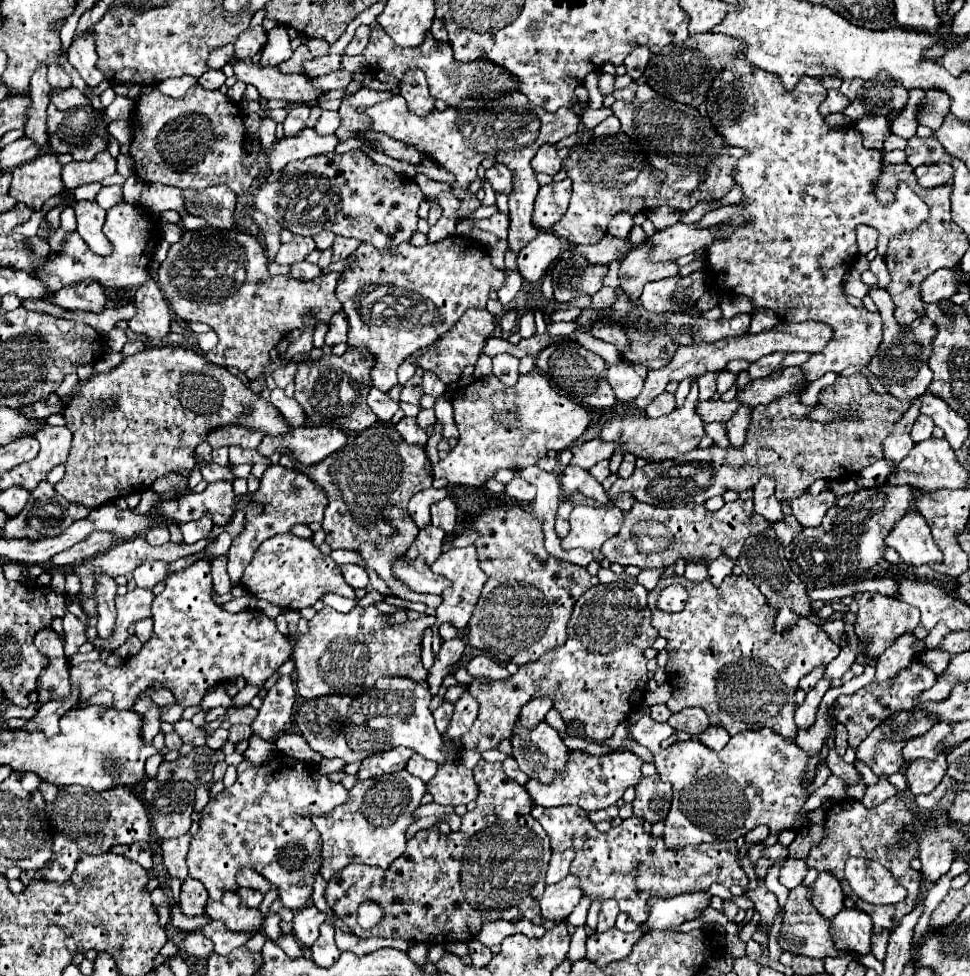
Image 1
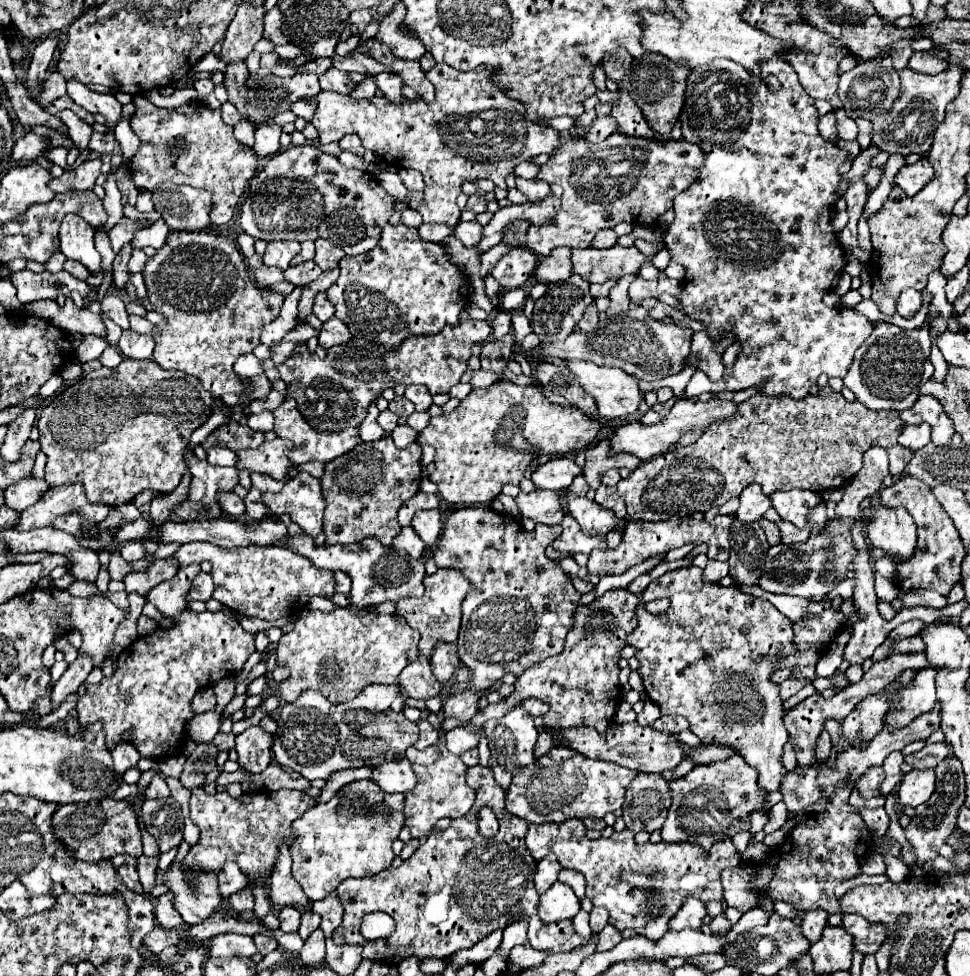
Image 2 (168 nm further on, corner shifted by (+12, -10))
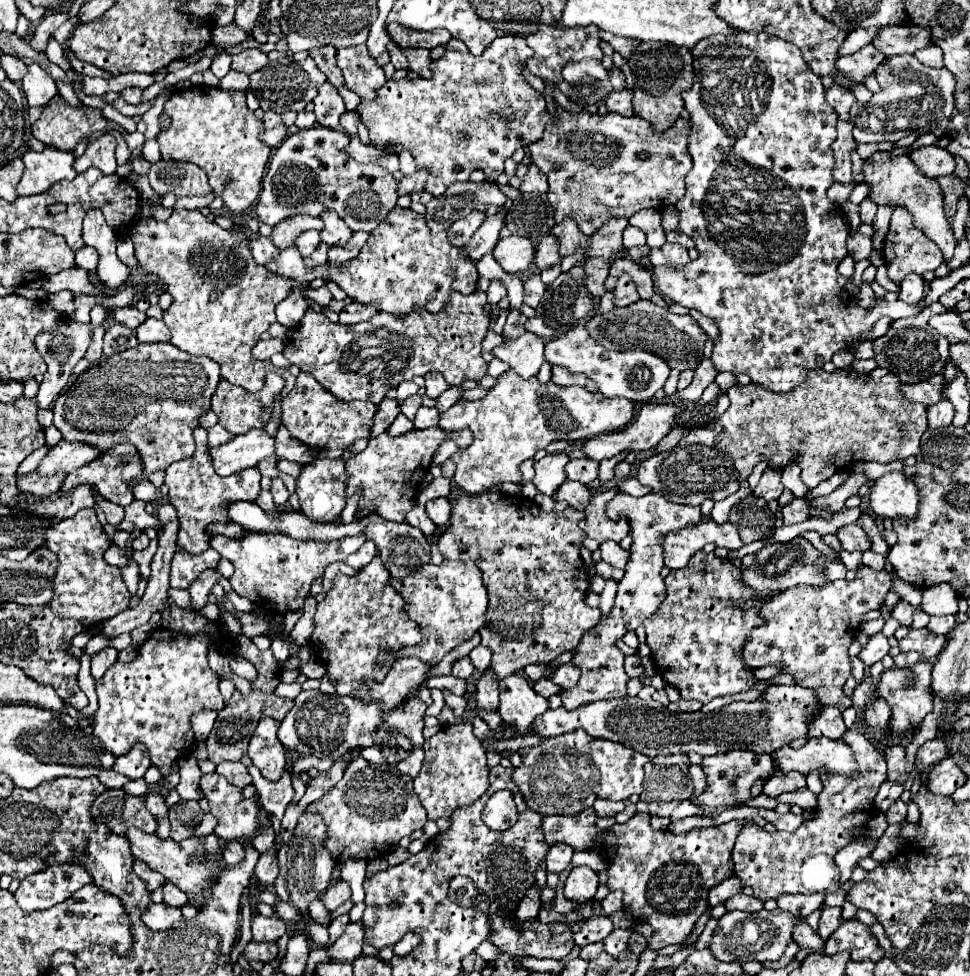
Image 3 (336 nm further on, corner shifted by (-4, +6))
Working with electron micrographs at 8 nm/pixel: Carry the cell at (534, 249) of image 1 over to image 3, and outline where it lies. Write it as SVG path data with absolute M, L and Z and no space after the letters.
M522 236L500 238L494 248L494 260L510 274L524 272L534 260L534 244Z

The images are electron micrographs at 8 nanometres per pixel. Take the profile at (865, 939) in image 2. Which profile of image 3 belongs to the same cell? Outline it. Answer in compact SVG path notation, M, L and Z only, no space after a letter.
M846 730L840 740L846 740L846 744L852 748L854 758L858 762L858 774L834 776L832 772L820 772L822 792L817 796L818 808L814 818L804 820L794 832L768 832L758 824L750 822L742 828L740 836L736 838L734 874L738 874L744 886L750 886L754 890L754 898L766 902L770 898L776 900L782 894L828 894L840 888L840 872L834 864L834 854L846 844L850 844L854 826L866 824L870 820L874 796L880 784L886 780L886 760L872 742L868 742L862 734L854 730Z

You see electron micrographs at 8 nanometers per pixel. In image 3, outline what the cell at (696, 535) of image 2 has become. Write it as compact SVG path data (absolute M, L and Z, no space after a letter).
M612 540L600 544L600 554L602 554L602 560L604 560L604 562L608 562L608 564L614 566L614 568L622 568L622 570L624 570L624 564L628 562L628 558L630 558L630 552L622 550L622 548L620 548L616 542L612 542Z

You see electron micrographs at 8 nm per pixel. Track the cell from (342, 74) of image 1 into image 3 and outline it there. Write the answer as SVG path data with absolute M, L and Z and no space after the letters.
M366 44L348 46L338 50L338 68L344 72L346 88L356 92L364 100L372 100L372 96L386 82L384 70L376 66L376 60L368 54Z

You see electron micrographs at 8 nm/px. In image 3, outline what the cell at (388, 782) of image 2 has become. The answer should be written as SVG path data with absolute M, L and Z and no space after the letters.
M414 698L404 704L404 712L390 712L390 716L384 720L384 724L380 724L380 732L376 732L376 736L372 736L372 740L374 740L372 748L364 748L362 756L372 764L388 764L388 766L396 768L398 772L414 778L420 772L420 766L424 760L422 720L424 720L426 708L428 708L426 702L422 702L420 698Z

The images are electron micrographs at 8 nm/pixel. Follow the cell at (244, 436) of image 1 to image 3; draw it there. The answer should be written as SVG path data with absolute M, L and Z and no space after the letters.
M270 372L264 380L264 386L260 392L246 392L244 388L232 386L226 380L220 380L214 396L212 396L212 410L218 414L220 422L228 432L232 434L244 434L252 428L264 428L272 416L272 404L274 404L274 396L284 388L284 378L276 372Z

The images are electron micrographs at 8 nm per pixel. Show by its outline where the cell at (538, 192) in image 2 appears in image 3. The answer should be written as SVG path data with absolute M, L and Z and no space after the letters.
M532 162L532 164L528 164L528 172L522 178L522 184L520 184L518 190L524 192L524 194L528 194L528 192L548 192L548 178Z

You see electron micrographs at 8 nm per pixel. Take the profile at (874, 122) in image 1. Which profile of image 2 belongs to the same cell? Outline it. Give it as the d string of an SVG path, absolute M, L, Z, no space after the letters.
M834 110L834 116L838 120L838 136L846 142L852 142L856 140L858 136L858 126L852 118L848 118L848 114L844 110Z

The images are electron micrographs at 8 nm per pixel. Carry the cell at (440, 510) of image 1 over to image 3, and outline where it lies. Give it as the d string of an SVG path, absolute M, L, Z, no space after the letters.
M434 498L426 504L426 510L428 510L428 516L434 520L436 526L444 526L450 520L452 506L450 506L448 498Z

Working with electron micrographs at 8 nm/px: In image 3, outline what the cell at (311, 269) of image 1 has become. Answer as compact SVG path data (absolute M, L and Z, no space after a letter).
M256 236L256 238L248 238L248 242L250 242L250 252L252 252L252 258L256 260L256 264L266 264L278 252L278 248L270 242L270 238Z

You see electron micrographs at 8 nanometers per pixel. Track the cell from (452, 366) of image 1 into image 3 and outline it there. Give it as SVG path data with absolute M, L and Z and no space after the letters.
M480 290L468 296L452 292L450 302L440 312L424 312L424 308L416 308L408 316L376 312L370 320L352 326L332 324L322 312L308 308L296 328L290 330L282 354L346 402L368 400L380 404L390 388L430 370L440 372L448 386L460 386L464 380L478 382L488 370L488 362L480 356L490 322L484 304L488 304L486 294Z

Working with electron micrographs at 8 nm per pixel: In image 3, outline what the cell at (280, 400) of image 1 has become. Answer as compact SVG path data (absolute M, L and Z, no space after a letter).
M300 372L296 378L296 386L282 400L282 424L288 432L302 444L312 448L348 448L358 438L368 438L370 422L376 414L378 406L372 402L352 400L342 402L332 392L322 388L322 384L312 376Z

